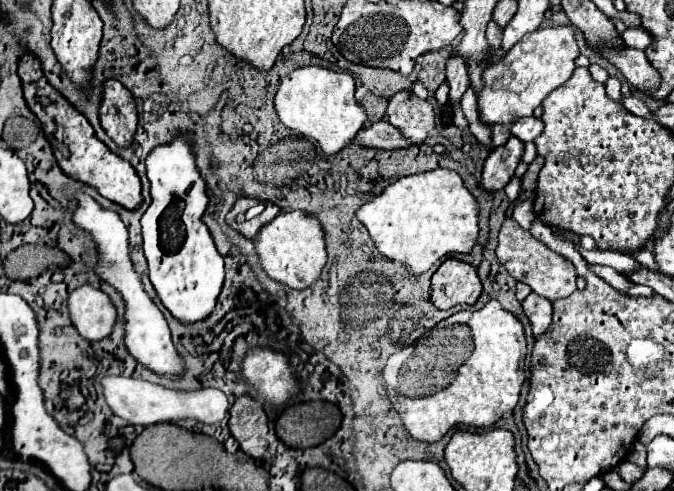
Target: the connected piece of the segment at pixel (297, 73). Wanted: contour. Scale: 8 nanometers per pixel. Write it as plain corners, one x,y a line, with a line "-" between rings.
318,65
294,69
280,85
274,97
278,119
288,129
312,137
324,155
336,155
364,127
366,113
354,101
354,77
344,71
330,71

